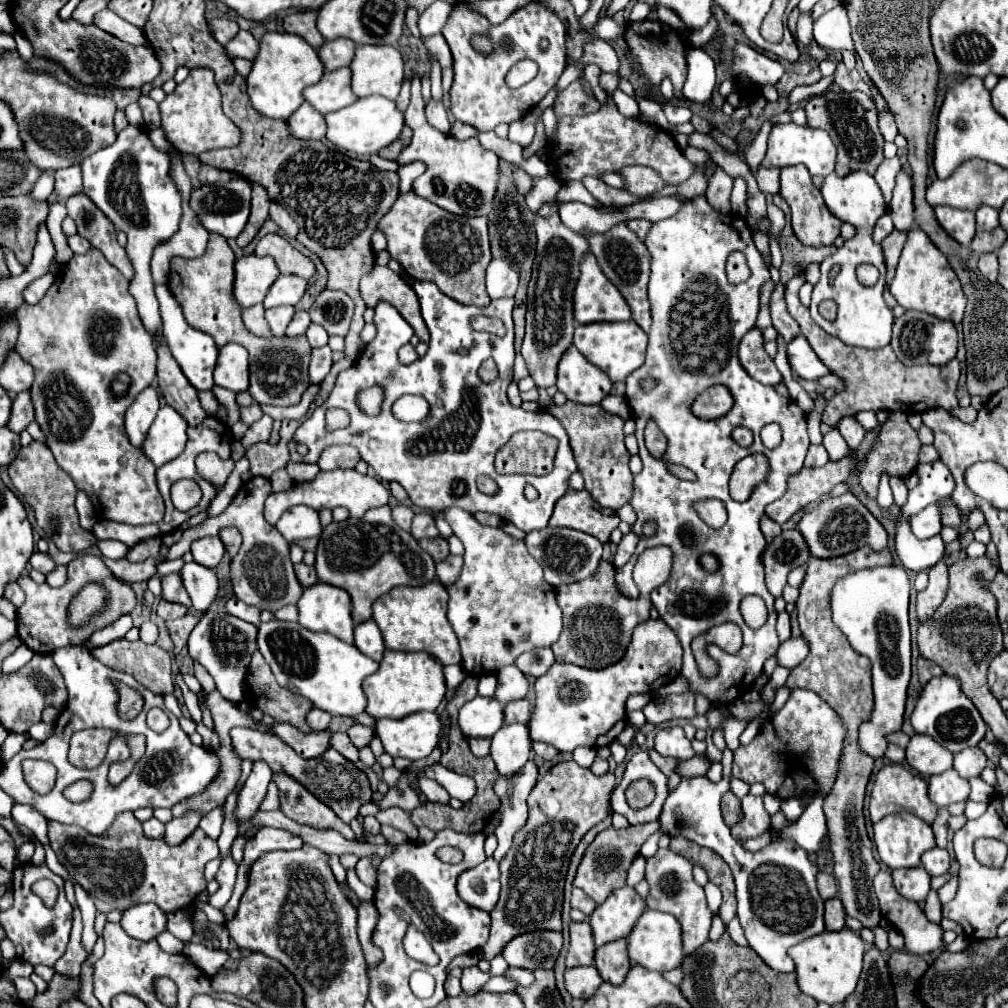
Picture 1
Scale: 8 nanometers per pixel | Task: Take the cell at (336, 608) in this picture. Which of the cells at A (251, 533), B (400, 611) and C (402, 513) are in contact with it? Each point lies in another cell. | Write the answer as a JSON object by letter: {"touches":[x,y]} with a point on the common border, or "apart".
{"A":{"touches":[300,596]},"B":"apart","C":"apart"}

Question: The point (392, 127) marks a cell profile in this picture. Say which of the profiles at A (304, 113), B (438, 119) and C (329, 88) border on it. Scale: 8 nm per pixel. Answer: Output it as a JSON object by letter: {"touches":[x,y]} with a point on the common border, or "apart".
{"A":{"touches":[326,127]},"B":"apart","C":{"touches":[341,108]}}

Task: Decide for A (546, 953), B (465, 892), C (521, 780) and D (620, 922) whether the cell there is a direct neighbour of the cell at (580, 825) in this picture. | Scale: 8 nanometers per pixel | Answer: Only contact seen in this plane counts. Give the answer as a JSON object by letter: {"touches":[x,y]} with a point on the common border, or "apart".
{"A":{"touches":[529,933]},"B":{"touches":[500,887]},"C":{"touches":[523,825]},"D":"apart"}

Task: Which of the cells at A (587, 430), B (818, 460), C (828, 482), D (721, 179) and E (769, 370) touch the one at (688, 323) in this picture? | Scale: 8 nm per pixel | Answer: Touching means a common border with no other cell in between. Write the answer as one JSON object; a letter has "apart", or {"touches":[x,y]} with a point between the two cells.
{"A":{"touches":[631,489]},"B":{"touches":[805,455]},"C":{"touches":[785,491]},"D":{"touches":[715,208]},"E":{"touches":[743,367]}}

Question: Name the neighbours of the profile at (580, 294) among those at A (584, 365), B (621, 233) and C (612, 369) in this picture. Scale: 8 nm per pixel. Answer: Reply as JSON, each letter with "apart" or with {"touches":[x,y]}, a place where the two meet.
{"A":"apart","B":{"touches":[612,283]},"C":{"touches":[603,321]}}

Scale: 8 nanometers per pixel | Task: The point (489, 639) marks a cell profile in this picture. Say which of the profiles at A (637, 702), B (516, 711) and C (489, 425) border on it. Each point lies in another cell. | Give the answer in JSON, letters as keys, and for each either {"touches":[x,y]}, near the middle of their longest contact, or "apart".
{"A":"apart","B":"apart","C":{"touches":[459,508]}}

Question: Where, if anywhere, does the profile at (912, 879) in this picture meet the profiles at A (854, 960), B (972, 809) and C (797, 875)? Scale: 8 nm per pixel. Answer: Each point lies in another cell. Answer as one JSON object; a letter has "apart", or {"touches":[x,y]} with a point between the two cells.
{"A":"apart","B":"apart","C":"apart"}

